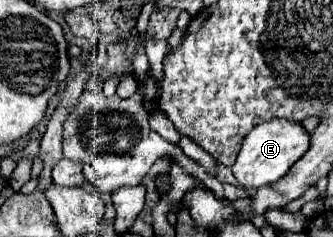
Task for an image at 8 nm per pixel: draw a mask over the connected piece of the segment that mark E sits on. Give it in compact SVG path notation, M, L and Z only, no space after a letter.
M290 120L264 122L260 126L256 126L244 138L236 164L232 166L232 174L236 176L236 180L242 188L260 188L260 186L272 184L278 178L286 176L290 166L304 156L308 146L310 146L308 132L298 122L290 122Z

